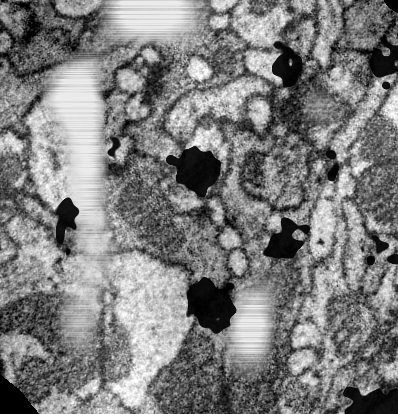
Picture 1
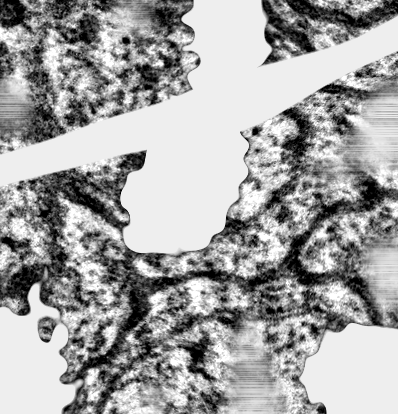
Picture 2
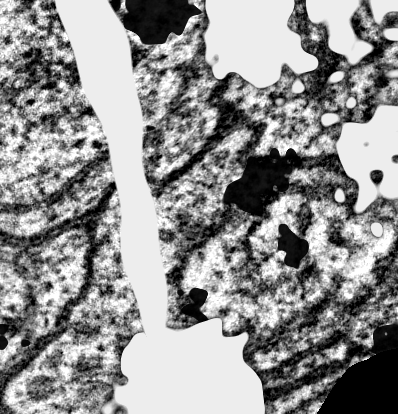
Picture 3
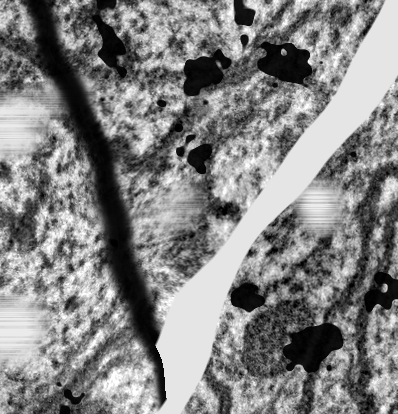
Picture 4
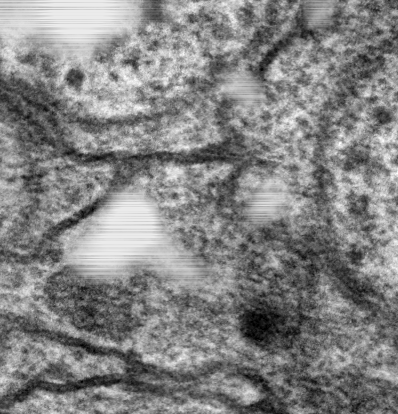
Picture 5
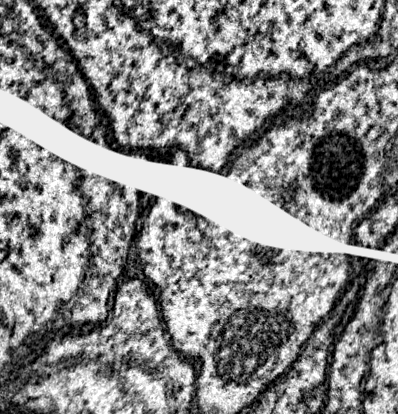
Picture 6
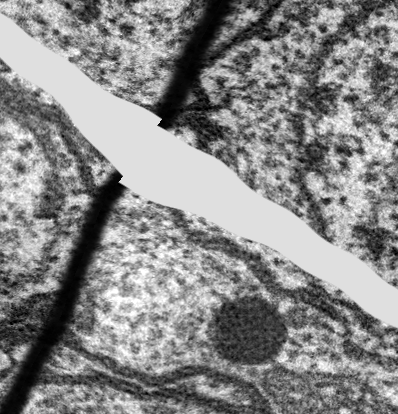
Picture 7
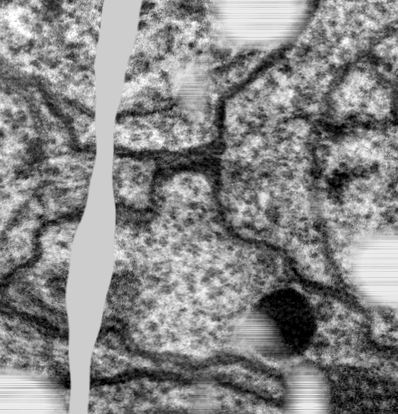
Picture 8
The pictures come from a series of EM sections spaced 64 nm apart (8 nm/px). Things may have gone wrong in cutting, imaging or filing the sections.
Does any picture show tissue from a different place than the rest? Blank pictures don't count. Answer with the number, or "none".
1

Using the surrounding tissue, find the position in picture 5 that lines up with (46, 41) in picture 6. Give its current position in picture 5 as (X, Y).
(291, 8)

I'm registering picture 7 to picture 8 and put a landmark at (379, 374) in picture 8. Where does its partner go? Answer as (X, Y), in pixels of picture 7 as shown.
(356, 383)

